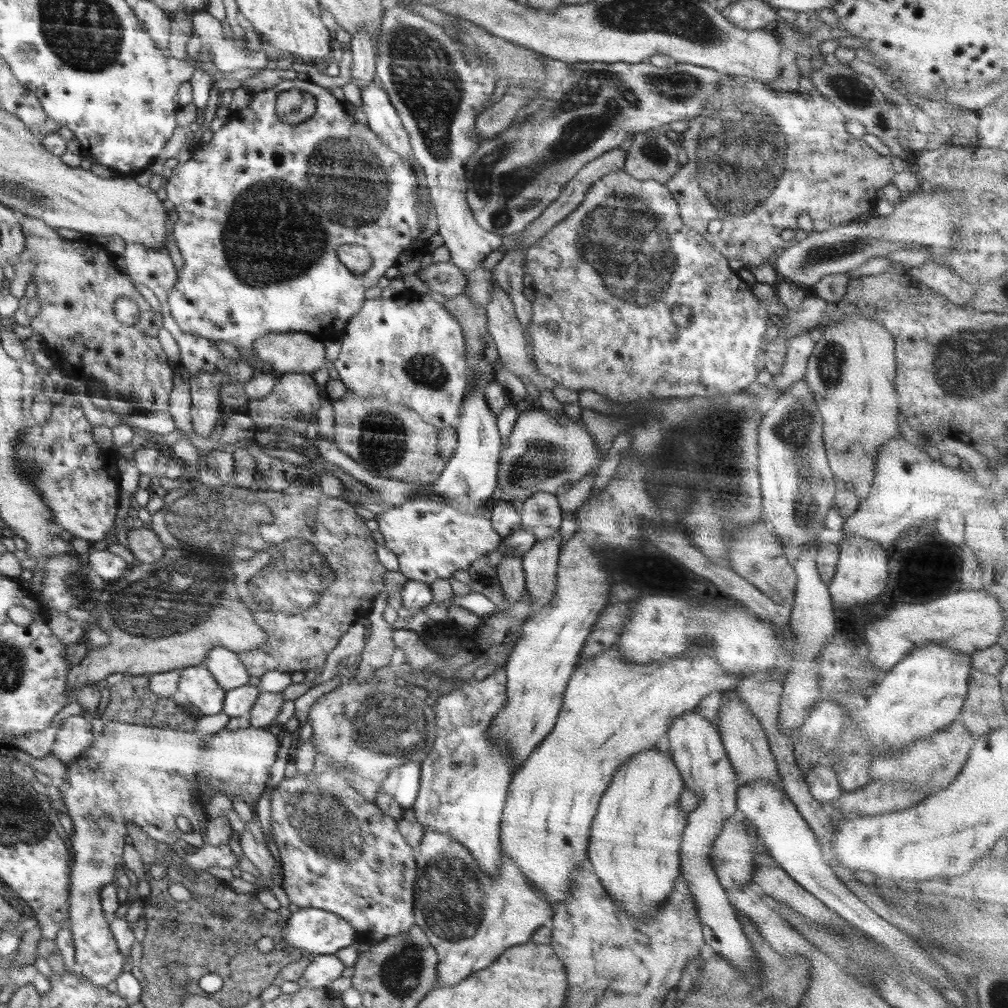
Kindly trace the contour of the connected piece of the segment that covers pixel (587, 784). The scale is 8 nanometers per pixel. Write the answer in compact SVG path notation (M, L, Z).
M610 646L574 669L552 732L534 748L530 758L509 783L499 836L504 854L518 865L519 871L539 892L538 896L550 903L552 909L558 903L572 900L572 875L582 865L588 864L590 827L600 799L610 786L617 768L632 760L638 752L655 748L656 740L667 732L673 720L683 712L697 708L706 695L735 690L736 684L736 676L718 668L710 646L692 646L682 658L658 660L642 666L622 660L622 656L618 656L618 646Z

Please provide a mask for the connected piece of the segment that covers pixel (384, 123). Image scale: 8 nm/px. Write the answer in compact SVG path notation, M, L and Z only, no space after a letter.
M372 82L360 89L360 96L370 130L375 132L394 154L402 156L408 163L409 160L416 162L408 132L386 91Z

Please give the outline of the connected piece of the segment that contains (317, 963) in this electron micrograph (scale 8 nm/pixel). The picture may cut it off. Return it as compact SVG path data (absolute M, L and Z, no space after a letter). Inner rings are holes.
M317 955L305 968L303 977L310 988L328 987L342 976L344 963L334 955Z

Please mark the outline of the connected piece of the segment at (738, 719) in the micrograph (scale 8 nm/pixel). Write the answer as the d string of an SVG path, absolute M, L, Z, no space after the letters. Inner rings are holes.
M732 698L729 700L719 712L719 735L728 759L732 764L737 781L740 785L757 781L758 779L766 779L774 783L779 789L782 789L782 781L775 757L770 751L767 734L761 727L760 721L752 714L751 710L741 701Z

